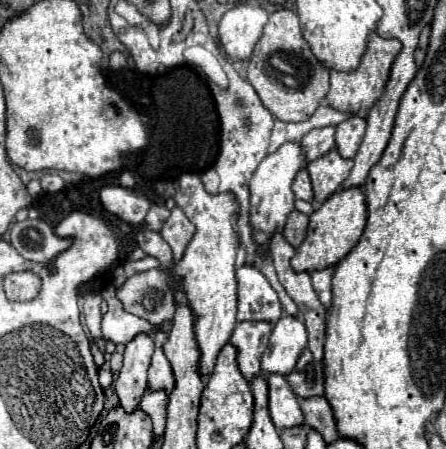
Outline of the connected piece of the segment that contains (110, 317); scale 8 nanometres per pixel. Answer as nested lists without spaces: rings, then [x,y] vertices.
[[[113,285],[105,287],[101,291],[101,297],[107,301],[107,307],[109,307],[107,313],[103,315],[103,323],[101,323],[101,331],[103,331],[105,341],[113,341],[115,345],[129,343],[137,333],[151,333],[153,329],[157,329],[149,321],[139,319],[139,317],[125,311],[121,301],[115,297]]]

